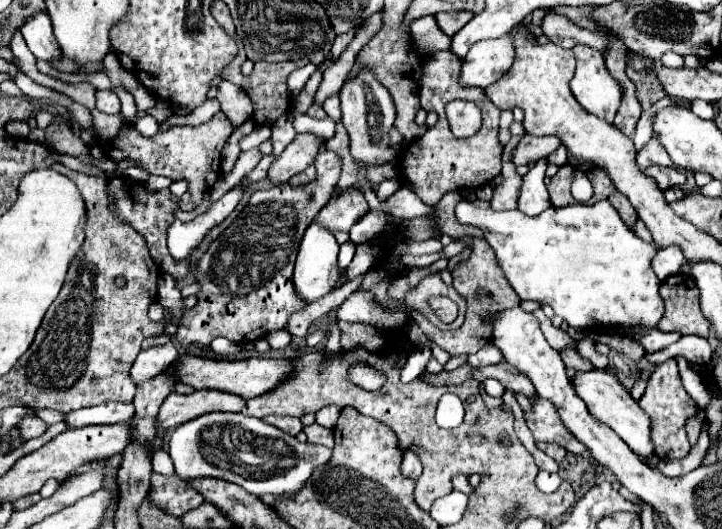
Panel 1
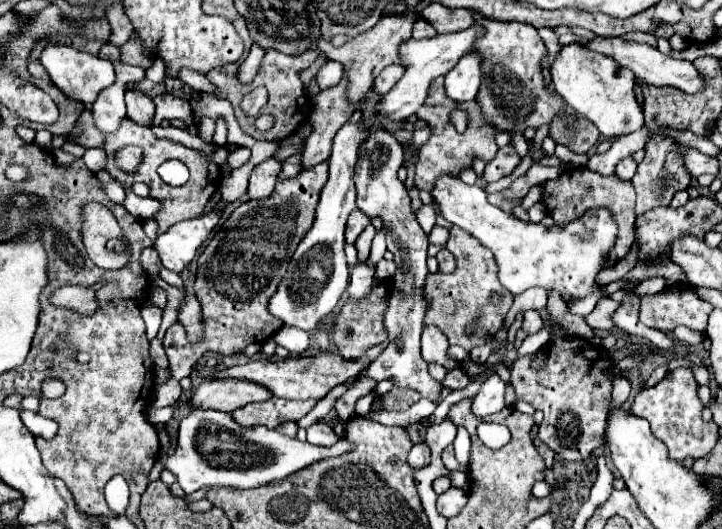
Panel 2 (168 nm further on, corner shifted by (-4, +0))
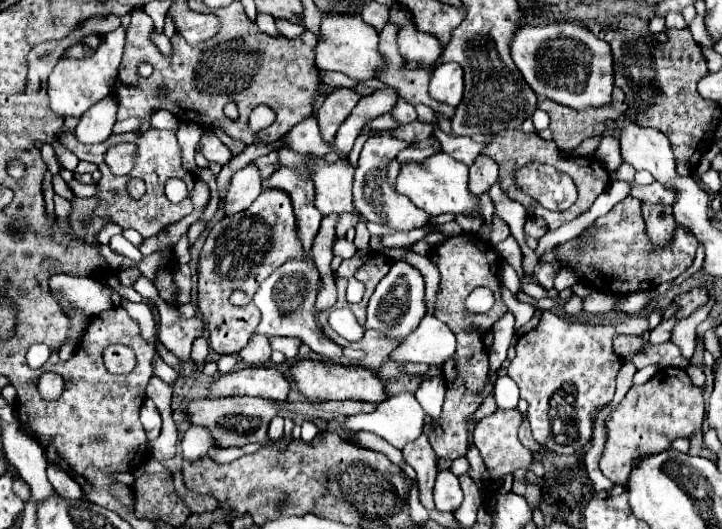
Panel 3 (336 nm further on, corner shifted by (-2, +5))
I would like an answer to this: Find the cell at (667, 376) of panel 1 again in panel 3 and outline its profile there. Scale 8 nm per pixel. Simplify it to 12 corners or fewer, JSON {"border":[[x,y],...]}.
{"border":[[682,367],[630,387],[608,419],[602,473],[702,431],[702,389]]}

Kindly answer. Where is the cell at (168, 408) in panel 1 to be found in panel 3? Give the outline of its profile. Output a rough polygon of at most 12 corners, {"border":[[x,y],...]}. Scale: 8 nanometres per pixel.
{"border":[[244,367],[208,385],[208,397],[286,399],[274,367]]}

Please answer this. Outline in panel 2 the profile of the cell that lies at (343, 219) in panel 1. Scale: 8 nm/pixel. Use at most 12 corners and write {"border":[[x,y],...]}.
{"border":[[354,210],[346,224],[346,242],[354,244],[370,224],[368,216]]}

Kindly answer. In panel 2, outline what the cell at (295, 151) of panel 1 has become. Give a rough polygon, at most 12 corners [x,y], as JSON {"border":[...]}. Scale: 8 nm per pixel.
{"border":[[268,158],[252,170],[248,198],[272,194],[280,160]]}

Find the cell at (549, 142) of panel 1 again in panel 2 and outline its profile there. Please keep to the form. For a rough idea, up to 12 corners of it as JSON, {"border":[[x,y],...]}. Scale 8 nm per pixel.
{"border":[[514,146],[500,148],[482,178],[490,184],[518,166]]}

